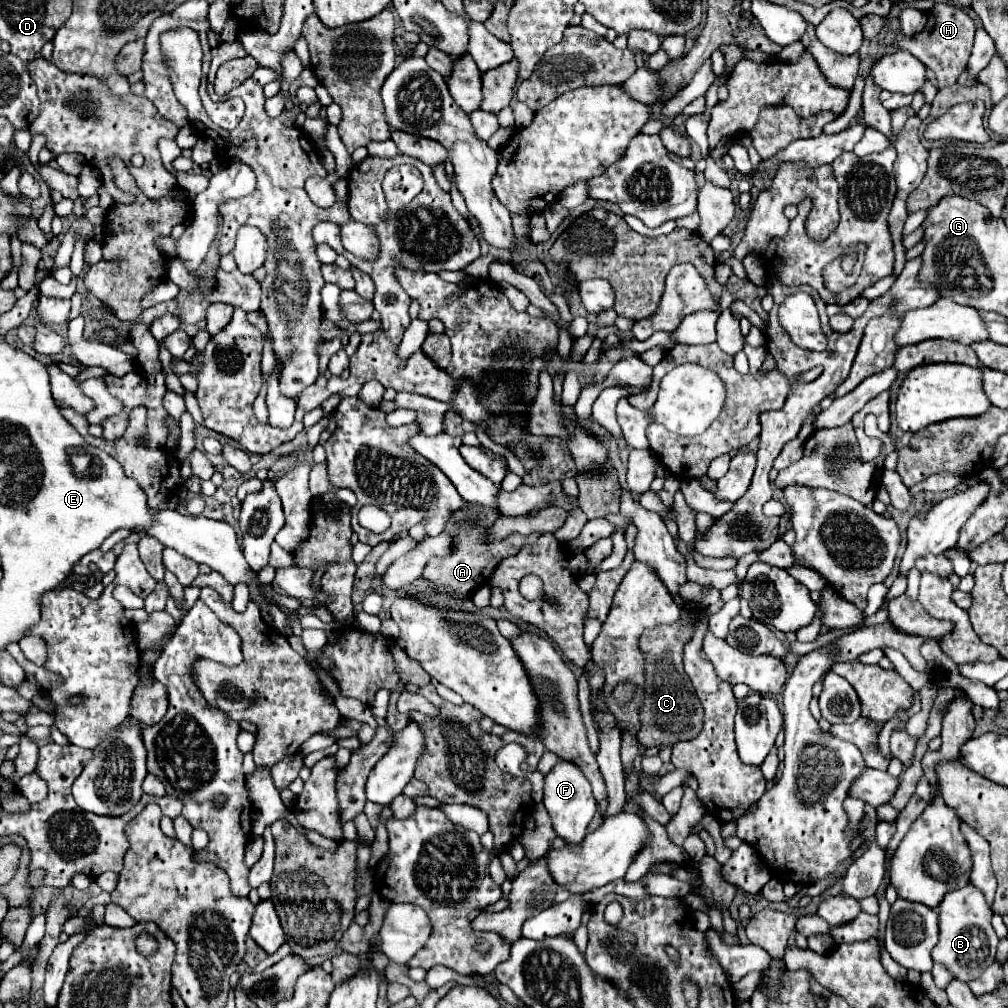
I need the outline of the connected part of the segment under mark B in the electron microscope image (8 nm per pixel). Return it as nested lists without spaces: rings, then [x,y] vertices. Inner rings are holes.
[[[966,885],[958,891],[950,891],[944,901],[938,905],[938,927],[940,927],[940,941],[932,951],[932,959],[936,963],[946,965],[956,979],[964,983],[976,979],[996,961],[996,947],[998,937],[990,925],[992,909],[988,907],[984,895],[974,889],[974,885]]]

